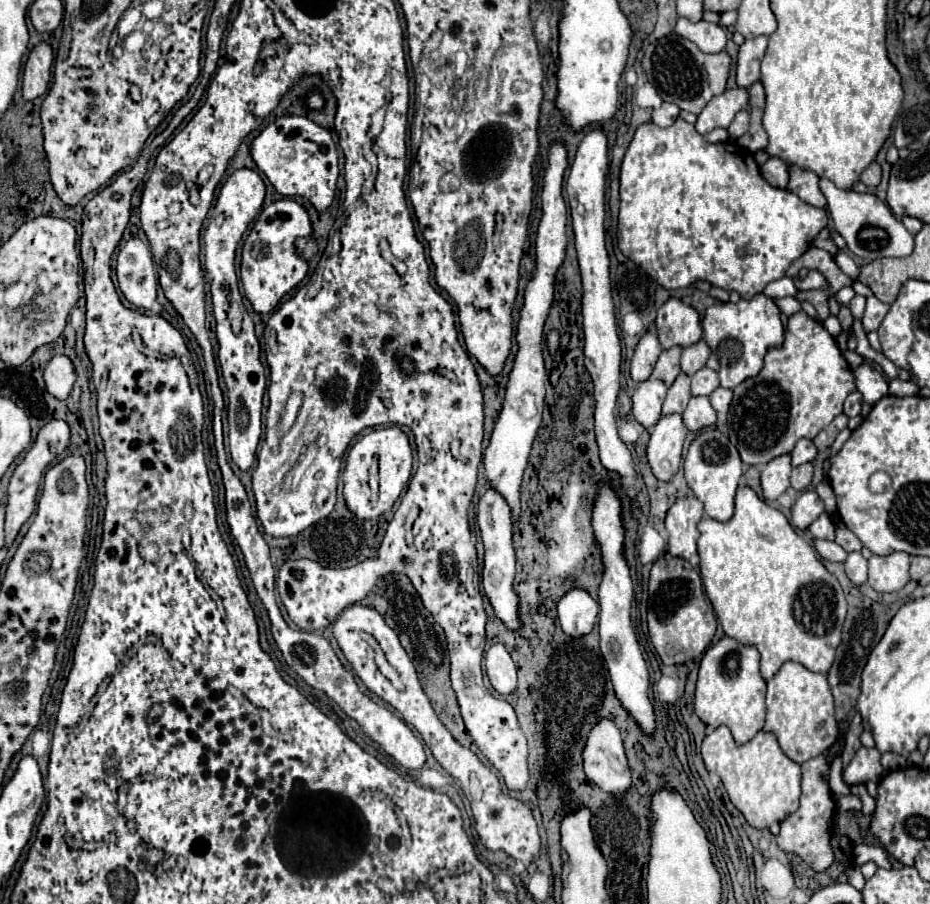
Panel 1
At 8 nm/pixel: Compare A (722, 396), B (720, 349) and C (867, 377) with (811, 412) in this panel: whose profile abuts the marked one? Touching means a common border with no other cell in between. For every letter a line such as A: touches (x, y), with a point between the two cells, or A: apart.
A: touches (730, 403)
B: touches (763, 361)
C: touches (854, 379)

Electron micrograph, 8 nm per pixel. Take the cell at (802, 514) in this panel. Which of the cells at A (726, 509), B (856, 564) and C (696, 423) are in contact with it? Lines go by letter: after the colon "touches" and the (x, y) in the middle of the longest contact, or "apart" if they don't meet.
A: apart
B: apart
C: apart

